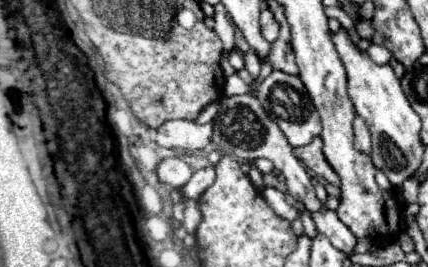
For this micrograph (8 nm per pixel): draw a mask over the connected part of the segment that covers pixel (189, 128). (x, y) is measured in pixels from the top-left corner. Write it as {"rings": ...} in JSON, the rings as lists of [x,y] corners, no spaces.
{"rings":[[[167,120],[155,130],[155,142],[165,148],[197,152],[211,142],[213,124],[197,124],[191,120]]]}

